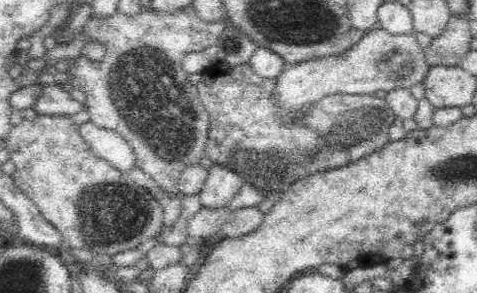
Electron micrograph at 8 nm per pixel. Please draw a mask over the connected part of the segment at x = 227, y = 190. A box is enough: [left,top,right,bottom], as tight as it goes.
[199,165,243,210]

